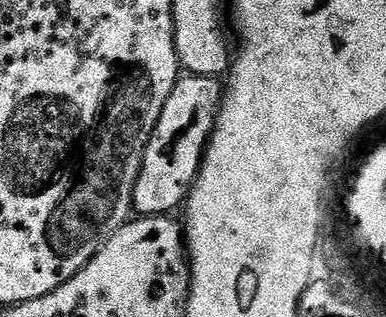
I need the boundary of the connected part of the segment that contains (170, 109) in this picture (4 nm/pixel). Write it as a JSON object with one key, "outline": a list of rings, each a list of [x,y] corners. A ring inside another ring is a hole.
{"outline":[[[183,76],[173,88],[157,128],[145,148],[141,172],[131,201],[134,213],[139,216],[171,216],[175,209],[186,203],[203,156],[207,153],[207,144],[215,130],[215,120],[225,93],[220,79],[215,76]]]}

